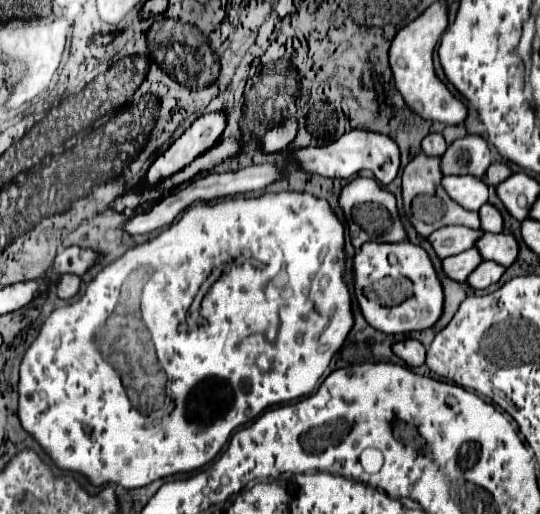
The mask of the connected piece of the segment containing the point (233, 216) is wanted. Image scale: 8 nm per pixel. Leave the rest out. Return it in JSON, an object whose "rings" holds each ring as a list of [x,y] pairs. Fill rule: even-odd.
{"rings":[[[266,192],[260,194],[256,198],[246,198],[245,195],[234,197],[225,197],[217,202],[202,204],[192,204],[188,206],[180,220],[172,222],[166,230],[162,230],[156,238],[146,240],[142,244],[136,244],[132,248],[126,250],[124,256],[112,260],[110,264],[106,264],[86,286],[86,290],[68,306],[60,306],[56,308],[40,326],[40,332],[36,336],[36,340],[28,346],[28,350],[24,352],[24,358],[20,362],[20,380],[18,380],[18,418],[22,428],[42,446],[42,450],[50,456],[50,460],[54,462],[54,466],[58,466],[60,470],[70,470],[70,472],[78,472],[82,474],[92,486],[102,488],[102,486],[110,486],[110,484],[118,484],[126,490],[134,490],[134,488],[142,488],[152,484],[154,480],[160,478],[168,478],[174,474],[182,474],[182,472],[192,472],[198,470],[202,466],[206,466],[208,462],[212,462],[216,458],[216,454],[222,450],[222,446],[228,442],[230,434],[246,424],[251,419],[258,417],[270,406],[274,404],[282,404],[282,402],[290,402],[296,400],[300,396],[306,396],[314,390],[314,386],[318,384],[320,376],[324,374],[324,370],[328,368],[330,360],[334,358],[334,354],[342,348],[348,332],[354,326],[354,312],[352,312],[352,296],[348,290],[348,284],[344,280],[344,270],[346,270],[346,254],[344,254],[344,224],[340,222],[340,218],[334,214],[334,210],[330,208],[328,200],[324,198],[316,198],[308,192]],[[136,268],[146,268],[152,270],[148,282],[142,288],[142,320],[146,320],[146,328],[150,330],[154,348],[156,348],[156,356],[166,372],[166,402],[158,412],[152,412],[150,416],[142,416],[128,400],[126,390],[122,388],[120,376],[118,372],[114,372],[114,368],[110,364],[106,364],[106,360],[102,358],[102,354],[98,352],[98,348],[94,348],[94,332],[98,332],[98,328],[102,328],[102,322],[106,322],[106,316],[110,316],[110,312],[114,310],[116,304],[116,294],[120,290],[120,286],[124,284],[124,278],[130,276],[132,270]],[[214,268],[218,268],[218,278],[212,282],[212,286],[208,288],[208,292],[204,294],[202,302],[200,302],[200,312],[190,314],[190,306],[198,296],[200,286],[206,282],[206,278],[214,272]],[[226,268],[226,276],[222,276]],[[276,276],[284,276],[284,286],[276,288]],[[216,388],[222,388],[220,396],[214,396]]]}

